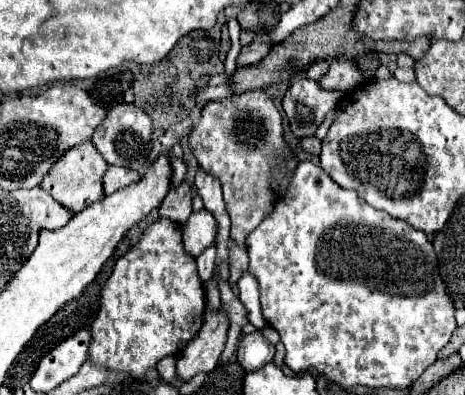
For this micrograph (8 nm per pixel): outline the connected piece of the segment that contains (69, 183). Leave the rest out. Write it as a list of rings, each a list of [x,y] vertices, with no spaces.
[[[87,140],[79,146],[73,146],[71,150],[67,150],[63,154],[63,158],[59,158],[51,170],[45,174],[41,188],[47,190],[57,202],[61,202],[65,208],[79,212],[83,208],[87,208],[89,204],[97,202],[103,198],[103,174],[107,170],[107,162],[103,162],[103,156],[95,150],[93,142]]]

